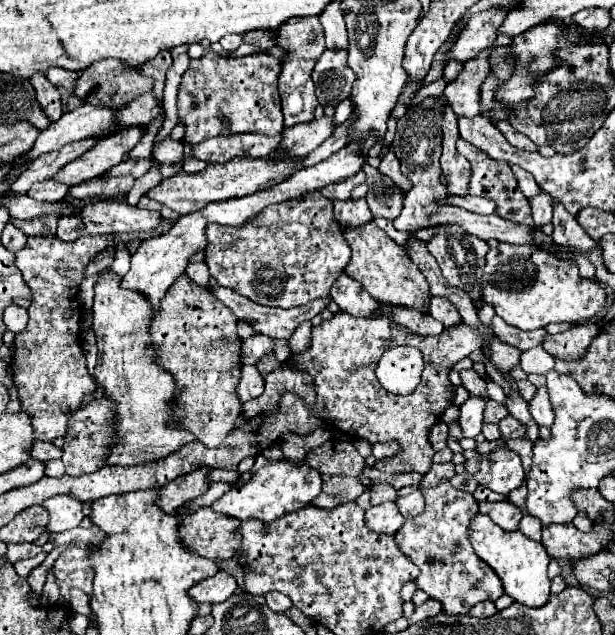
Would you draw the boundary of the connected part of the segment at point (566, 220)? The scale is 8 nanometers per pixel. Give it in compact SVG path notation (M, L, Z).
M554 200L552 224L554 224L552 238L556 244L574 246L578 250L592 250L596 246L596 242L590 240L590 236L586 236L582 226L576 222L576 218L562 204L558 204L558 200Z

